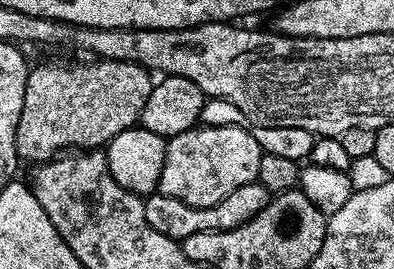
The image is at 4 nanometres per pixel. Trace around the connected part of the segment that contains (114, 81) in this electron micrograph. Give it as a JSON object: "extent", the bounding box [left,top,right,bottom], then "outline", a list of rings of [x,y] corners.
{"extent":[16,59,154,163],"outline":[[[92,59],[89,65],[40,65],[29,68],[26,79],[26,95],[22,99],[22,115],[18,115],[18,127],[16,128],[16,155],[21,162],[43,163],[51,161],[53,157],[61,156],[65,151],[96,151],[107,146],[114,139],[114,135],[122,135],[122,131],[133,128],[139,122],[142,115],[142,107],[146,107],[146,99],[150,99],[150,91],[154,84],[154,77],[143,65],[133,61],[105,61]]]}

